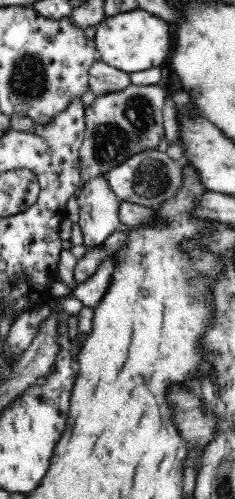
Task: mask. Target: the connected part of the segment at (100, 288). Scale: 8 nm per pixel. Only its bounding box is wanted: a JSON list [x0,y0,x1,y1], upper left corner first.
[74,254,115,307]

